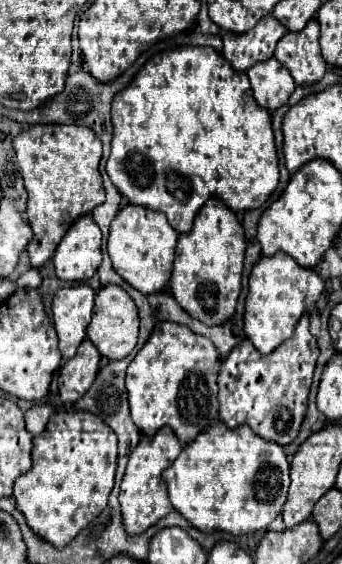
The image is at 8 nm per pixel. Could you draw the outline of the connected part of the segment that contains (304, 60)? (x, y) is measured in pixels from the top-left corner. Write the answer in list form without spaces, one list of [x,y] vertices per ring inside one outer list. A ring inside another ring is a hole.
[[[312,18],[302,32],[288,32],[276,46],[274,58],[282,62],[296,84],[316,84],[326,72],[326,60],[320,54],[320,26]]]

